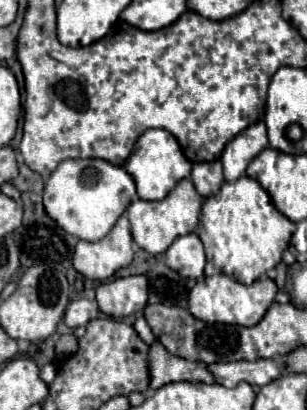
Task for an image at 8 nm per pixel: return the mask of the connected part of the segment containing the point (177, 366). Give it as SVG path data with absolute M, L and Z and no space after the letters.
M153 342L147 354L147 368L149 368L149 390L157 390L169 382L205 382L211 384L215 382L213 376L207 372L207 364L203 362L189 362L179 356L169 354L163 344Z

